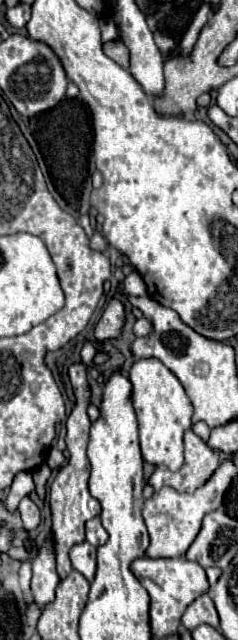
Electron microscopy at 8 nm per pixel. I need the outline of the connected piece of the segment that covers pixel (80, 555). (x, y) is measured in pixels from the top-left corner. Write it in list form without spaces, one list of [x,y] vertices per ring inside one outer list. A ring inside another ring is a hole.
[[[83,541],[81,545],[75,545],[71,549],[71,565],[75,571],[79,571],[89,583],[93,581],[95,577],[95,547],[89,545],[87,541]]]

